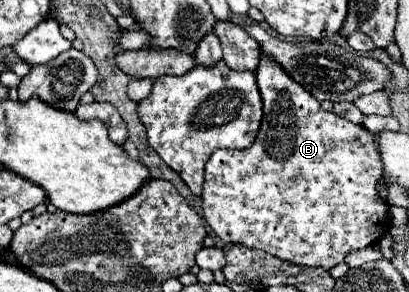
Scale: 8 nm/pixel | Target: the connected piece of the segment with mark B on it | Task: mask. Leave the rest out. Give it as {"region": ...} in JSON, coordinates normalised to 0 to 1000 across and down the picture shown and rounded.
{"region":[[[638,195],[628,291],[643,346],[643,414],[628,476],[609,510],[535,510],[511,538],[491,661],[496,750],[545,832],[589,832],[736,914],[790,914],[809,928],[858,860],[927,832],[956,784],[951,702],[922,654],[927,613],[936,606],[927,510],[888,428],[790,380],[780,346],[658,195]]]}

